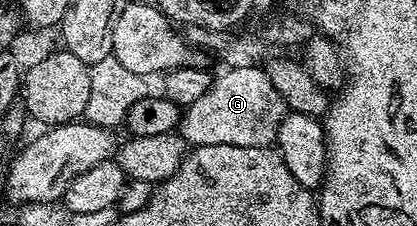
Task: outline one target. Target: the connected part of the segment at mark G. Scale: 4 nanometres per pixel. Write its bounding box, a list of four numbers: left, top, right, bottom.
[179,66,287,148]

